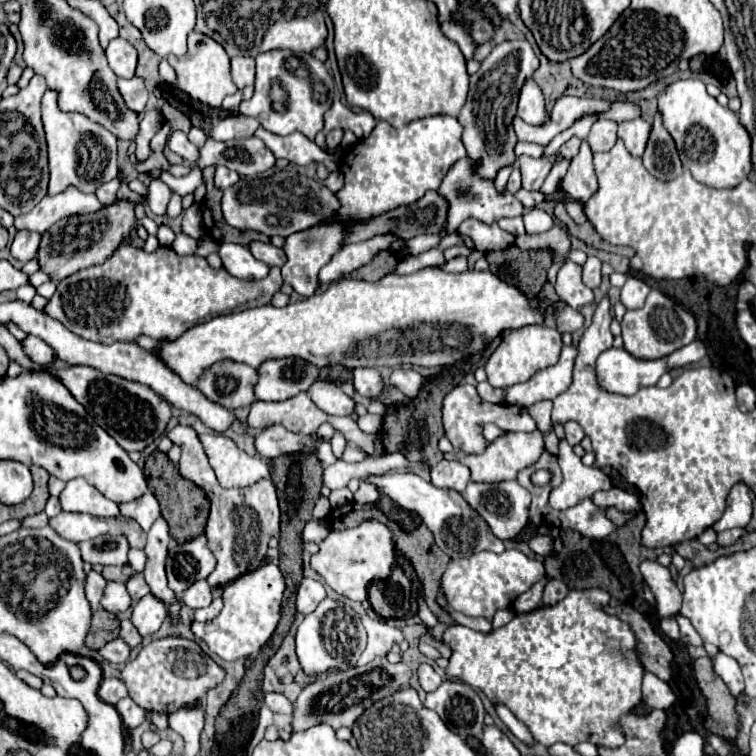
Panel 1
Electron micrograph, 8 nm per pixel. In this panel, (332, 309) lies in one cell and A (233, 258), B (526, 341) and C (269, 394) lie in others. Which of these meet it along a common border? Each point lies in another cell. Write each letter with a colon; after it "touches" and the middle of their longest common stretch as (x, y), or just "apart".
A: apart
B: touches (520, 327)
C: touches (288, 357)

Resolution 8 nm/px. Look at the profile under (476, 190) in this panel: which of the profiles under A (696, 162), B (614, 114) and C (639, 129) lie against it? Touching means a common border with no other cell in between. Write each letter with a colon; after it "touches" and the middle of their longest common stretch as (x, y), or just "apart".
A: apart
B: apart
C: apart

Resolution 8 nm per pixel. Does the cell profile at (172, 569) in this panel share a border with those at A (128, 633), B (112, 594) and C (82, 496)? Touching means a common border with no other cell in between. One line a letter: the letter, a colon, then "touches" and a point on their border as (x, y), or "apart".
A: apart
B: apart
C: apart

